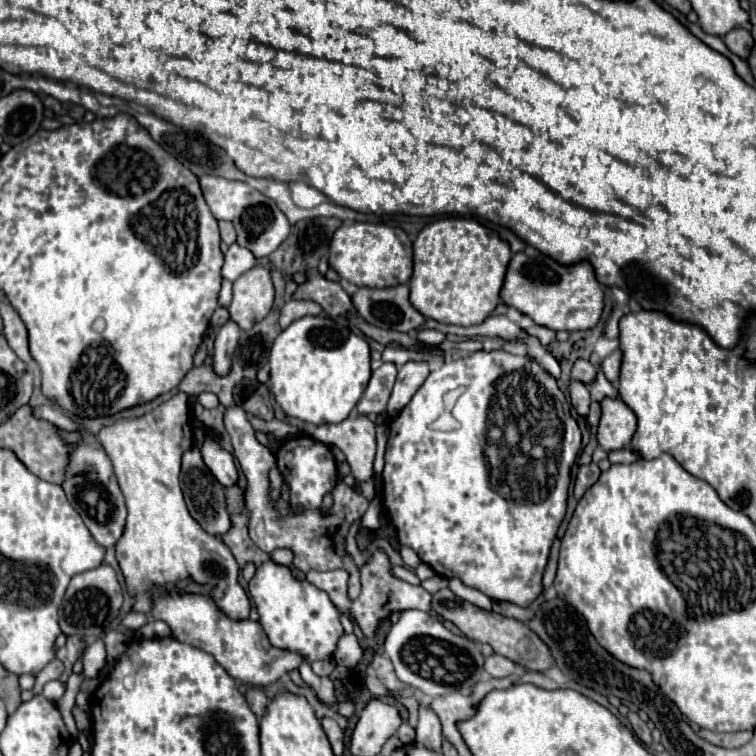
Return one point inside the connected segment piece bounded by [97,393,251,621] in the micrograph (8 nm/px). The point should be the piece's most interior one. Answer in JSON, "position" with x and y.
{"position":[162,543]}

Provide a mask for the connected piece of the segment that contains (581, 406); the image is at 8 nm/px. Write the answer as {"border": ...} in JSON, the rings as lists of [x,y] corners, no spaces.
{"border":[[[579,381],[571,383],[571,405],[581,417],[589,413],[589,389]]]}

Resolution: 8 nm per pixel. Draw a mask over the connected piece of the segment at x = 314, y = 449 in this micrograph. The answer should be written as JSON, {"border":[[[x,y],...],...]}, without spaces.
{"border":[[[311,437],[289,439],[277,453],[277,467],[285,475],[285,481],[291,487],[291,505],[303,505],[305,509],[321,507],[321,499],[337,483],[337,465],[329,447]]]}

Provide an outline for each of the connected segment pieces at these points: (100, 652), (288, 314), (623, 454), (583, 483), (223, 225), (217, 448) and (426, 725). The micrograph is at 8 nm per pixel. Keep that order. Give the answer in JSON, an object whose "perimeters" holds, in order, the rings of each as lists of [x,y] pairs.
{"perimeters":[[[[97,639],[87,647],[83,655],[83,679],[97,677],[103,665],[105,665],[105,643],[103,639]]],[[[291,299],[291,301],[287,301],[287,303],[283,305],[279,323],[281,323],[281,327],[285,329],[285,327],[289,327],[293,321],[297,321],[297,319],[301,319],[301,317],[305,317],[305,315],[319,315],[321,311],[323,311],[321,305],[315,303],[315,301]]],[[[617,449],[617,451],[609,453],[609,461],[611,463],[633,463],[635,459],[639,459],[639,455],[635,455],[629,449]]],[[[597,463],[581,465],[581,467],[579,467],[579,473],[577,473],[577,479],[575,479],[575,491],[573,491],[575,499],[581,499],[583,493],[599,479],[599,475],[601,475],[601,471],[599,471]]],[[[219,221],[219,231],[221,231],[221,241],[225,245],[231,245],[235,241],[235,229],[229,221]]],[[[205,437],[201,455],[203,455],[205,465],[211,469],[211,473],[223,487],[237,483],[237,469],[235,469],[233,455],[225,451],[213,437]]],[[[421,705],[421,709],[419,709],[419,725],[417,725],[415,741],[425,749],[441,751],[441,743],[443,743],[441,723],[427,705]]]]}

